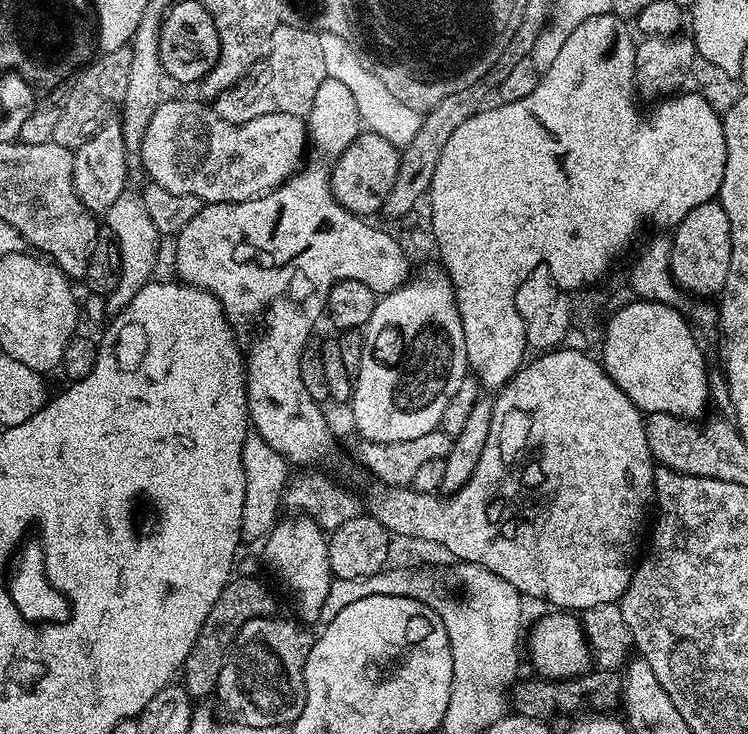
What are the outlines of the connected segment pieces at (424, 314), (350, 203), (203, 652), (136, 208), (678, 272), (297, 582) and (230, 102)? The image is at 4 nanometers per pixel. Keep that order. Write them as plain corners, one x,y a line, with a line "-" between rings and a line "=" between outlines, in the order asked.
443,267
424,268
420,273
413,275
408,283
395,288
393,292
385,292
379,297
374,306
374,314
364,323
362,335
364,345
362,346
362,366
358,374
354,377
354,387
352,389
352,402
350,411
352,411
352,420
356,423
358,431
364,435
365,441
373,444
385,444
386,442
406,442
410,438
419,438
421,434
430,434
437,431
440,427
440,419
443,410
450,403
450,398
454,398
459,386
461,386
465,377
469,375
468,355
466,354
466,338
462,334
462,318
458,314
456,305
456,291
452,289
452,283
448,273
=
364,130
340,156
335,157
330,168
332,193
346,210
356,216
371,217
371,212
379,213
386,203
390,190
398,178
401,149
396,148
382,134
=
238,576
229,579
218,602
214,602
214,606
184,663
182,683
193,701
200,702
205,699
203,696
211,697
213,695
218,682
218,674
222,674
224,660
232,651
240,627
248,620
259,616
270,616
277,611
276,600
272,597
271,590
262,581
255,580
252,576
=
139,195
120,196
108,208
106,219
108,219
107,227
116,235
122,254
118,286
114,286
114,290
106,296
109,313
115,314
121,312
130,302
130,298
134,298
134,294
138,294
138,290
142,290
142,286
146,286
153,279
152,271
156,268
156,255
160,252
162,237
160,231
154,226
154,222
150,222
150,214
146,214
146,206
=
716,200
706,202
702,206
694,206
686,218
675,225
672,246
672,279
681,289
693,292
696,296
715,297
724,291
727,270
730,269
732,257
732,239
730,238
730,218
726,218
726,210
=
307,518
288,519
292,520
281,519
263,541
264,560
269,570
280,579
281,586
288,591
293,610
301,616
297,617
304,622
319,621
324,614
326,594
330,594
334,579
328,557
328,536
324,529
=
280,23
278,30
274,30
274,38
270,38
267,54
256,65
251,75
241,80
230,90
218,94
216,99
211,101
210,107
218,114
218,118
235,124
245,124
254,118
262,118
262,114
274,114
275,112
294,114
304,118
307,117
310,106
314,102
314,94
318,94
318,86
326,79
328,79
326,61
322,59
319,35
310,29

